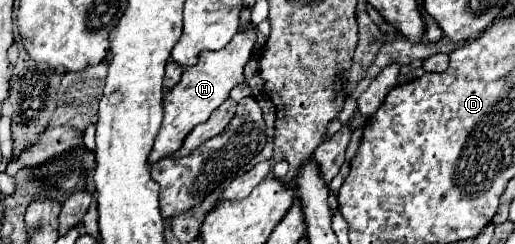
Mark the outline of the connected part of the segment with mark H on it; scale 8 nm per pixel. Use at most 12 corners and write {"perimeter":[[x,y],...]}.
{"perimeter":[[255,26],[201,52],[165,94],[151,164],[243,84]]}

